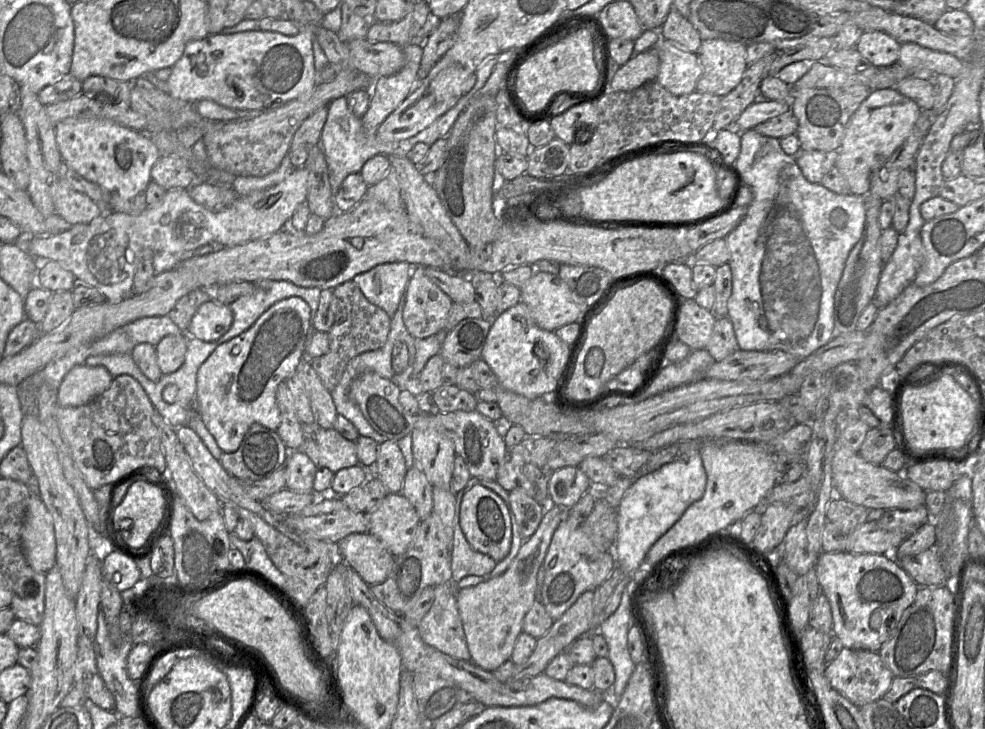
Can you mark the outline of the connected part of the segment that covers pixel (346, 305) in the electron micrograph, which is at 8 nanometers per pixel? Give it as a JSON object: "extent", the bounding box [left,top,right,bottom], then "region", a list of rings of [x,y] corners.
{"extent":[310,280,391,392],"region":[[[353,280],[333,288],[332,292],[331,310],[334,322],[327,332],[329,351],[310,361],[312,368],[329,392],[337,386],[346,366],[354,357],[383,347],[391,327],[391,317],[378,306],[370,303]]]}

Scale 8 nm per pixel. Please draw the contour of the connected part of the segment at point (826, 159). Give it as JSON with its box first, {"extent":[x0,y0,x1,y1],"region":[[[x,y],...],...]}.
{"extent":[794,150,838,184],"region":[[[799,150],[794,158],[803,176],[810,183],[820,184],[825,174],[835,166],[838,152]]]}

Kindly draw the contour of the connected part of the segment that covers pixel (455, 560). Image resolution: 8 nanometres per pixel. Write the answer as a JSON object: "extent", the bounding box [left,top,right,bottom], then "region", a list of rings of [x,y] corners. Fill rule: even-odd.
{"extent":[450,492,497,583],"region":[[[465,492],[456,493],[454,514],[454,538],[450,552],[452,580],[458,583],[466,576],[483,576],[489,574],[497,565],[492,557],[474,550],[468,543],[460,526],[458,508]]]}

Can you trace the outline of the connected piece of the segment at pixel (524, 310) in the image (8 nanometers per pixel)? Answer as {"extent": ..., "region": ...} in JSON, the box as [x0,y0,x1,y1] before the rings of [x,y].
{"extent":[481,301,569,400],"region":[[[520,301],[491,320],[490,331],[482,350],[481,359],[487,363],[505,389],[529,399],[548,397],[554,400],[557,399],[567,368],[569,345],[560,340],[554,331],[547,331],[538,327],[527,306]]]}

